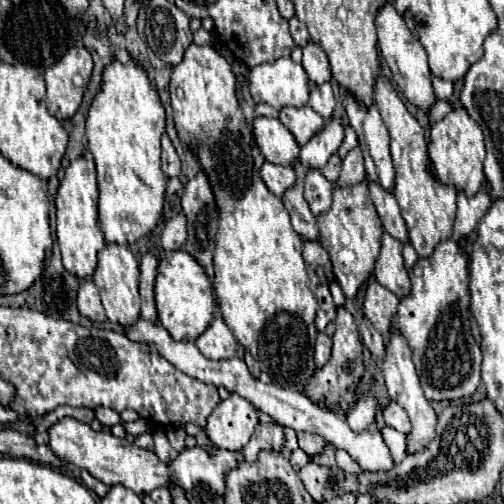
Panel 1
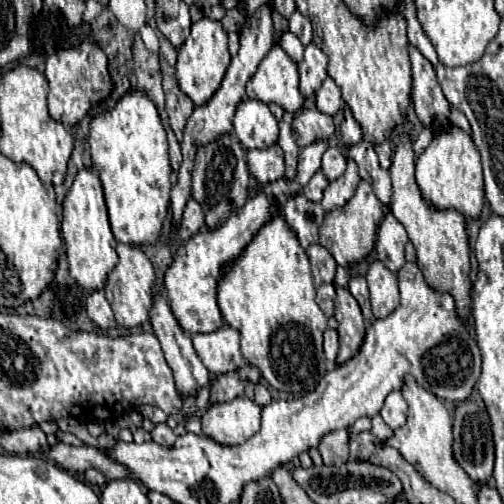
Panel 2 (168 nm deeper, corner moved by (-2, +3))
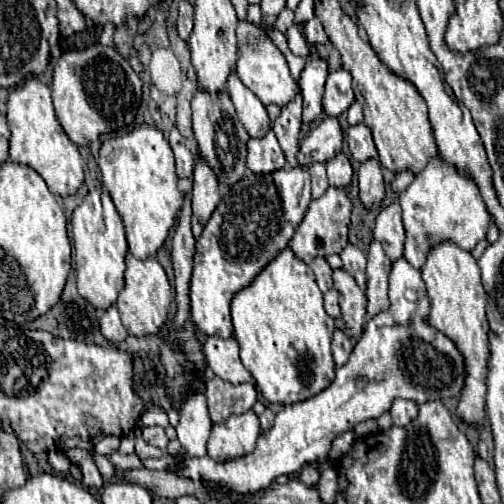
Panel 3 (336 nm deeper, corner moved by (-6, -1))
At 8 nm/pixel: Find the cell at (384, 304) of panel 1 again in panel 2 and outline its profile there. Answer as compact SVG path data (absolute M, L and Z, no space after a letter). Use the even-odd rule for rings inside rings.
M374 260L368 268L366 280L368 280L374 318L386 318L398 306L396 276L380 260Z

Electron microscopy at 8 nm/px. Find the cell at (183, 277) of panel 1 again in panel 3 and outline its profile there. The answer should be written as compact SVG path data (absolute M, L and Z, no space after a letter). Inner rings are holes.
M302 166L298 168L282 168L278 172L266 176L254 176L246 170L246 176L234 184L234 188L220 200L212 218L204 226L200 238L196 240L194 254L194 270L190 278L190 316L194 326L208 334L230 338L232 336L232 320L230 320L230 300L232 296L248 286L254 276L280 252L288 246L296 226L304 218L310 204L310 172Z

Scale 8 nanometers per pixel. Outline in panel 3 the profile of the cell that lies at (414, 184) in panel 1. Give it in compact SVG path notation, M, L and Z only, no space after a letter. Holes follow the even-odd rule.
M438 242L428 250L426 264L422 266L422 280L426 282L430 298L430 324L450 336L462 356L466 356L466 388L458 402L458 416L466 422L484 422L484 400L486 400L486 360L488 360L488 322L486 322L486 294L480 282L480 268L474 256L454 242Z

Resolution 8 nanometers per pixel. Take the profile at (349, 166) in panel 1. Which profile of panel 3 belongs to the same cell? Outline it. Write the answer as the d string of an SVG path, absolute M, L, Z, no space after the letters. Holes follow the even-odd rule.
M328 188L320 198L312 200L308 206L306 216L298 224L292 240L290 250L304 262L312 262L314 256L332 256L340 254L348 244L348 226L352 216L352 198L346 192L346 188Z

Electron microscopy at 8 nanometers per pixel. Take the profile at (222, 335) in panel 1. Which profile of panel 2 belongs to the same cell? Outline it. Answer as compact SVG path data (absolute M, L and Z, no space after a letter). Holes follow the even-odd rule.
M224 326L210 334L194 334L192 342L202 364L212 374L234 372L244 364L244 358L240 354L240 334L230 326Z

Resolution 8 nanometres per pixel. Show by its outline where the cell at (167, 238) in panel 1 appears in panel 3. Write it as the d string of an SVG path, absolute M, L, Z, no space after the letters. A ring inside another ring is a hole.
M198 160L194 168L194 188L192 188L192 234L194 238L200 236L206 222L210 220L220 196L218 196L218 182L214 172L206 168L204 160Z

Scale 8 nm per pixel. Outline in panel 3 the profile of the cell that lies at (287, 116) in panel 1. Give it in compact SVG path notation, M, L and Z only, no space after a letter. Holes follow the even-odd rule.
M324 116L310 128L306 138L302 140L298 162L302 166L310 166L314 162L326 162L342 150L342 140L344 136L338 118Z

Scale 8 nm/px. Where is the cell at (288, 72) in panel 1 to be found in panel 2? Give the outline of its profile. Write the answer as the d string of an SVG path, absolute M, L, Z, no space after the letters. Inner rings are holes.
M274 46L260 62L256 74L246 84L246 94L252 100L276 102L286 112L296 112L304 104L304 96L298 90L298 66L280 48Z

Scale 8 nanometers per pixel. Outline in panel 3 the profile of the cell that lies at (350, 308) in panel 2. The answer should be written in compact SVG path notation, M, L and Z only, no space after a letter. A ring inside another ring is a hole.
M334 270L334 288L340 292L340 310L342 320L346 324L344 332L348 338L358 340L362 336L364 324L368 322L366 316L366 294L354 278L346 270Z

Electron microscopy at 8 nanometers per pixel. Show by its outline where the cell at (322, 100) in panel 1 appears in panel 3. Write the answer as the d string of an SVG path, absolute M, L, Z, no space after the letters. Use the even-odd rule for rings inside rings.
M336 70L328 74L326 92L324 92L324 112L328 116L340 116L354 102L352 94L352 78L346 70Z

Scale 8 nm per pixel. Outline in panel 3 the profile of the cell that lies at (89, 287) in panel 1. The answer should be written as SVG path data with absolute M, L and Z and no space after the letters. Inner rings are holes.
M110 306L110 308L106 308L102 312L102 316L100 316L100 330L102 330L104 338L110 340L110 342L122 342L128 336L124 326L122 326L122 322L120 322L120 314L118 314L116 306Z

